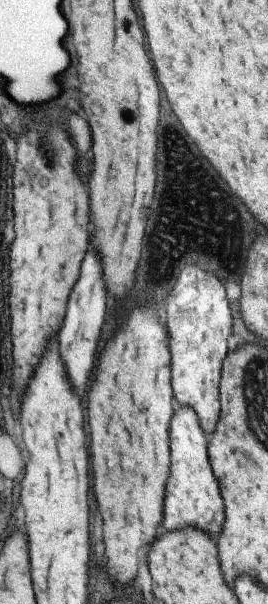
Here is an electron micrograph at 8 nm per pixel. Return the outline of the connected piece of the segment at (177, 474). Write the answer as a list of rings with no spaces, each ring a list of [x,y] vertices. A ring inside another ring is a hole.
[[[176,404],[175,407],[177,411],[173,410],[169,421],[169,477],[165,483],[163,497],[163,521],[157,525],[157,531],[161,531],[161,527],[195,527],[215,539],[221,533],[225,515],[219,486],[207,457],[208,440],[203,435],[203,429],[199,427],[195,411],[183,404]]]

